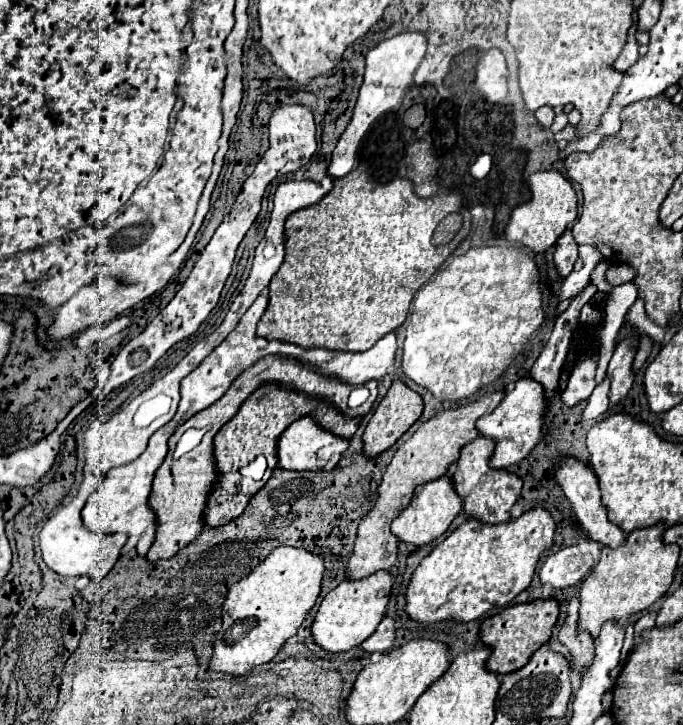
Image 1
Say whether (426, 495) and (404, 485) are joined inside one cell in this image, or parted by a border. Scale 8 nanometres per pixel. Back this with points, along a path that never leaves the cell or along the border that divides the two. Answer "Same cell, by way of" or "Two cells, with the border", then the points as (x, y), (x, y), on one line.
Two cells, with the border (400, 541), (391, 530), (393, 520), (409, 506), (418, 487), (424, 486), (427, 482), (431, 482), (431, 480), (437, 480), (437, 478), (446, 474)

